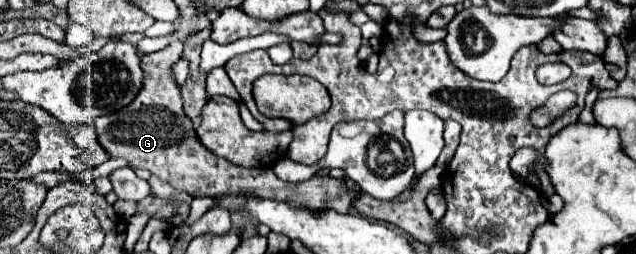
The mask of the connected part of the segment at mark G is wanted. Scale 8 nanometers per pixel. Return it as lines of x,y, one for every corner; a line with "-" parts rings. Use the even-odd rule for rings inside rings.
174,40
164,50
154,54
142,54
140,66
144,72
142,88
130,106
112,112
110,116
100,116
94,120
94,130
98,140
108,156
120,156
128,162
130,168
158,170
158,178
168,182
172,188
184,190
190,196
218,196
218,194
236,194
236,192
254,192
262,198
286,200
290,204
302,204
310,210
334,208
336,212
346,214
352,200
358,196
356,190
350,190
344,180
332,176
314,174
306,182
284,182
270,168
238,168
220,156
214,156
208,148
202,148
202,142
196,138
192,120
184,112
180,86
172,78
172,66
182,56
182,42

